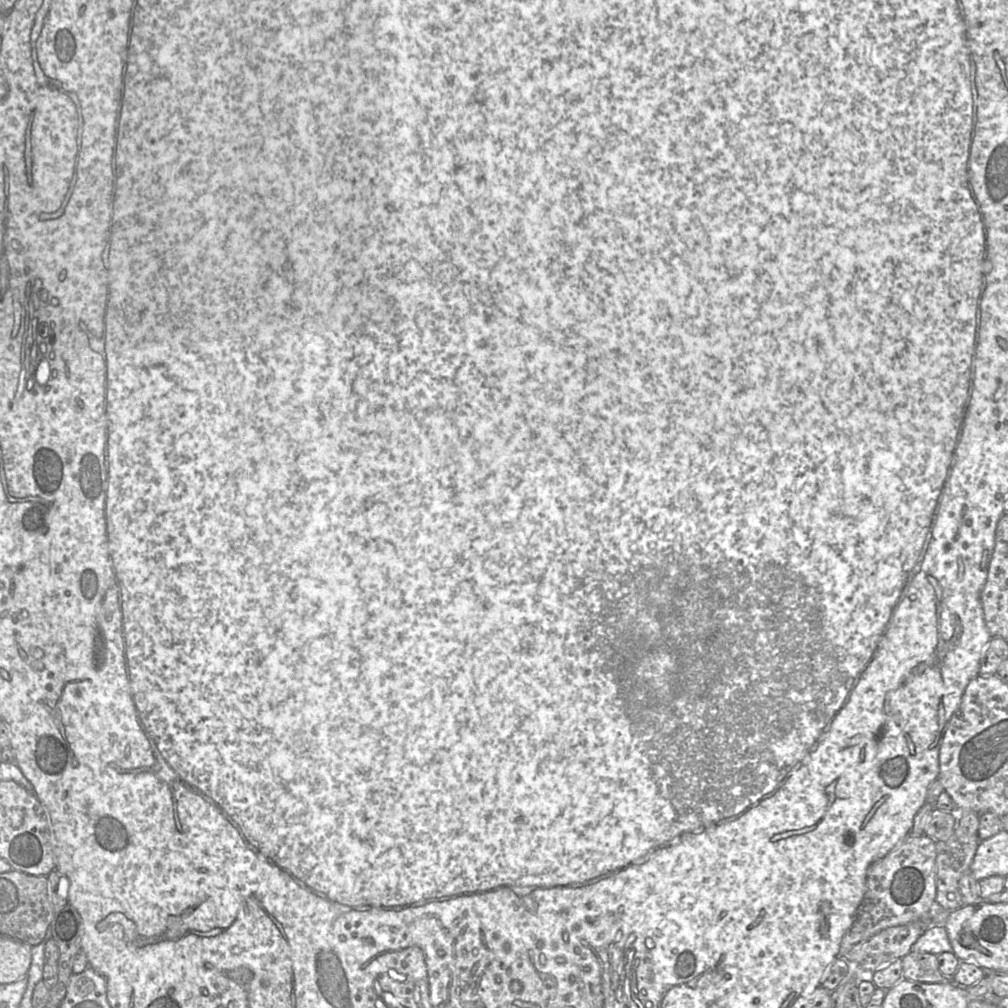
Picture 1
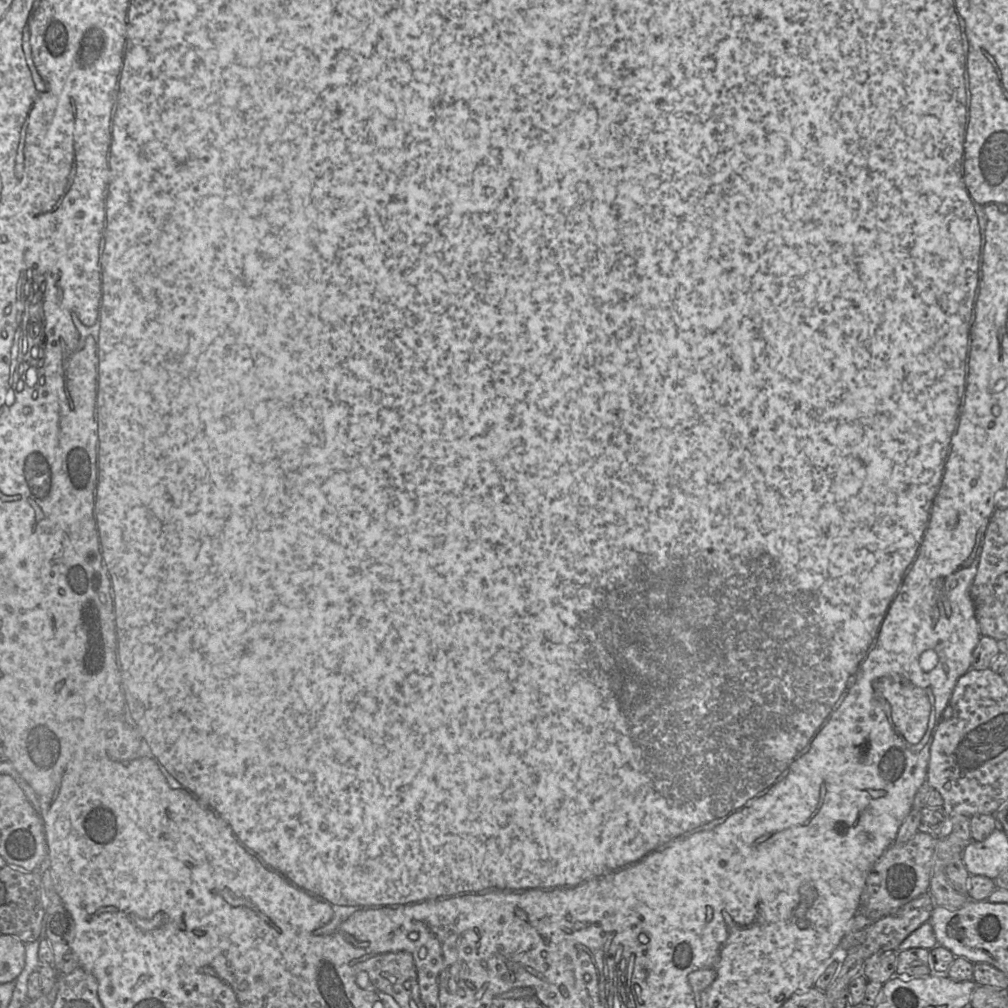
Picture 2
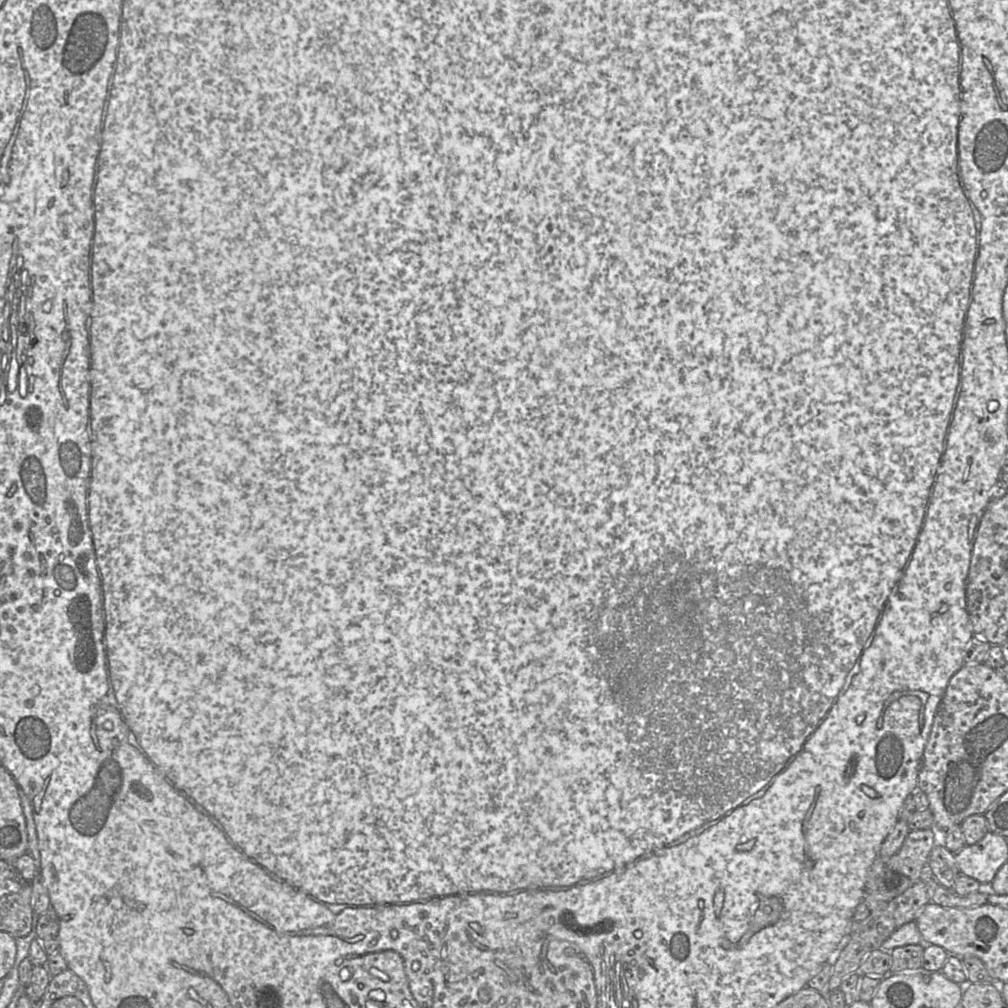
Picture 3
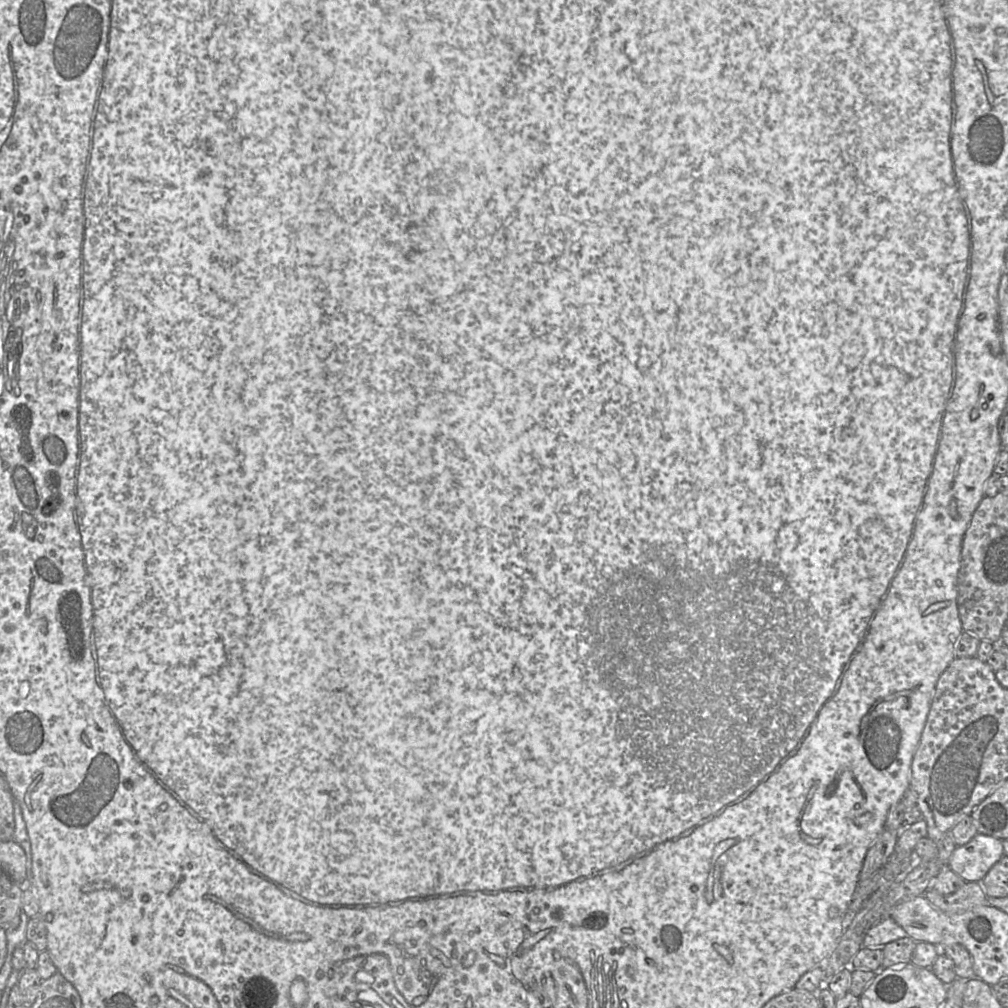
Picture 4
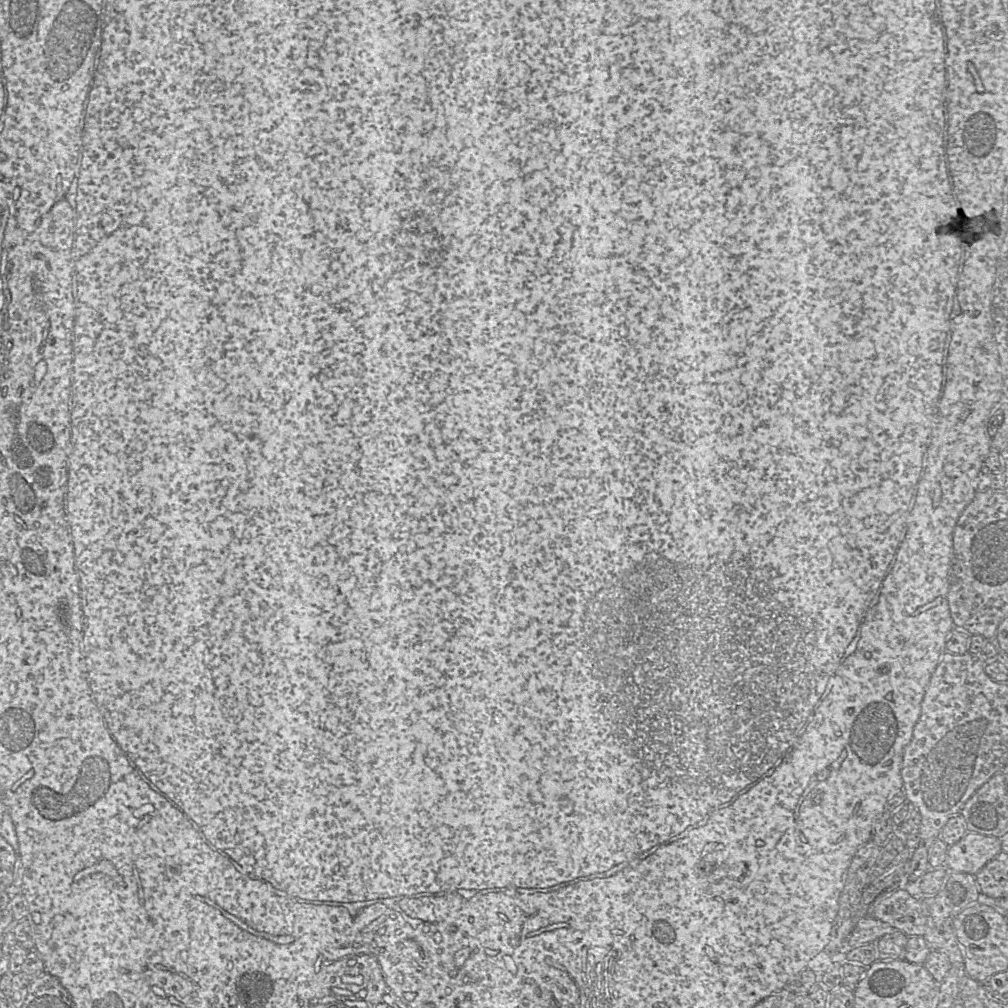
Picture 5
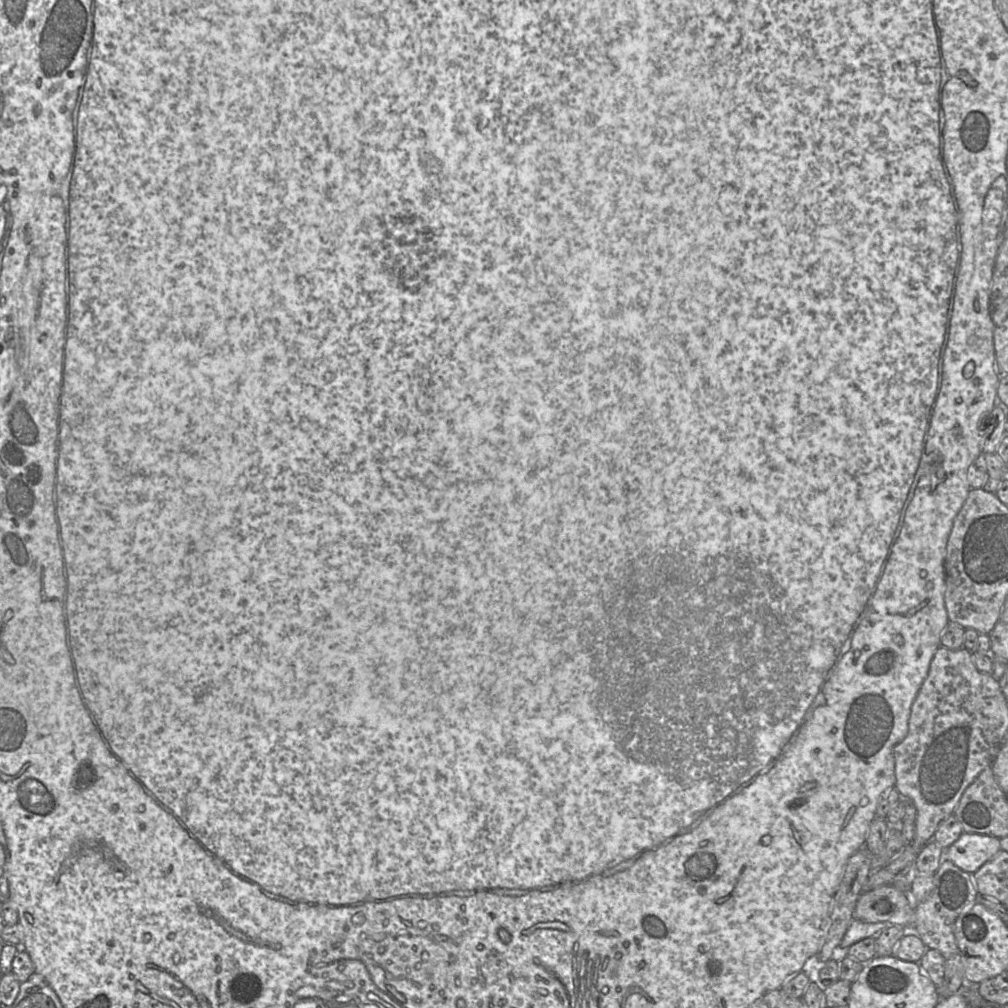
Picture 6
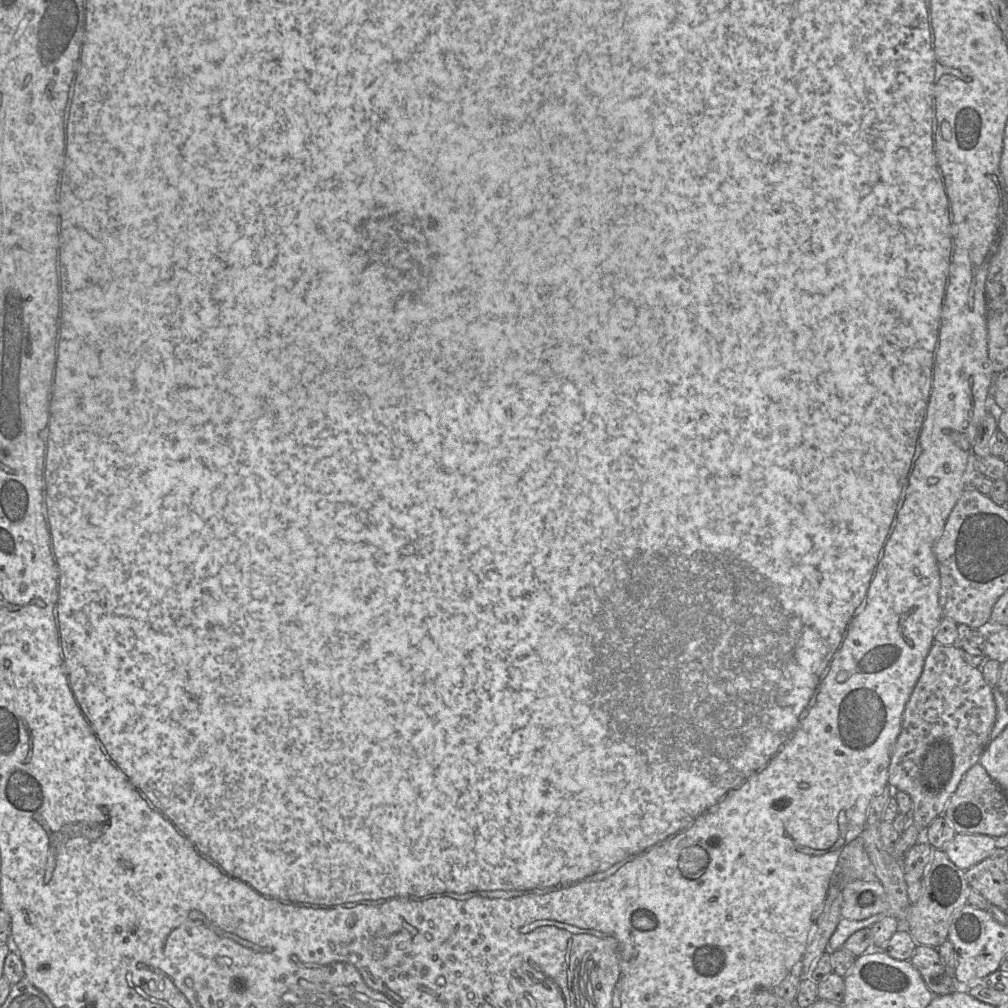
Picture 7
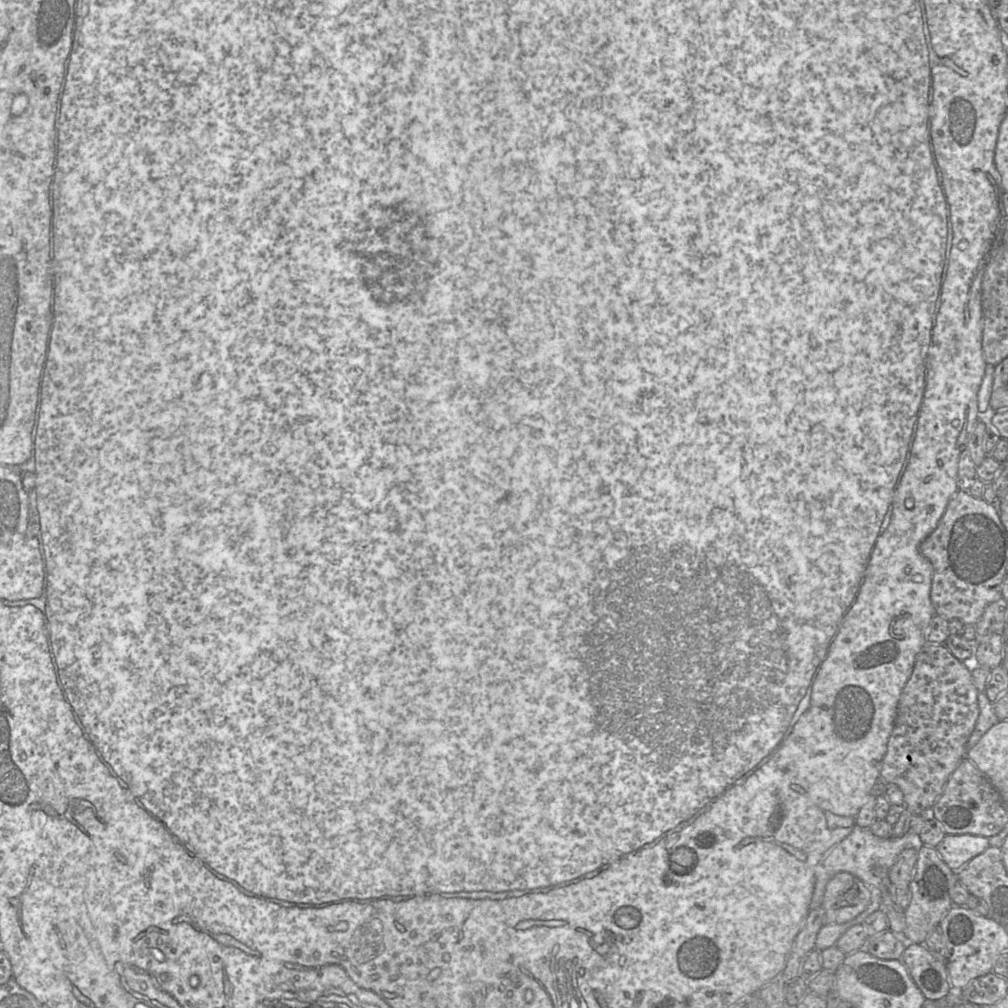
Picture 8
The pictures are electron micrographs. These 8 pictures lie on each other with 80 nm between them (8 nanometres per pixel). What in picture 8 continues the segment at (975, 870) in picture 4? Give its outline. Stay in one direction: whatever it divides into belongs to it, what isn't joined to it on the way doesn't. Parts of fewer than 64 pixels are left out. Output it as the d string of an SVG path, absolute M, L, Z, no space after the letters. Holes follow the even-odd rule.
M946 834L937 845L936 850L953 871L959 871L972 858L984 852L989 846L989 839L985 836Z

